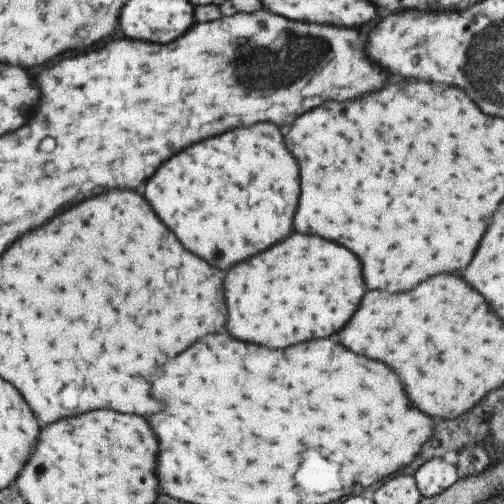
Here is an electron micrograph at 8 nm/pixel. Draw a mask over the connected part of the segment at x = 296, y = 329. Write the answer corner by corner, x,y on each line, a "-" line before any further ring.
292,234
270,250
244,260
228,270
224,280
224,300
228,306
228,332
246,342
268,348
286,348
298,342
328,338
348,324
366,292
360,260
340,244
310,234

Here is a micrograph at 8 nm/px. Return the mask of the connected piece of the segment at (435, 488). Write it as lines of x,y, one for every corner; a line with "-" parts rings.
433,458
426,461
414,478
423,497
433,497
450,488
460,480
456,465
444,459

